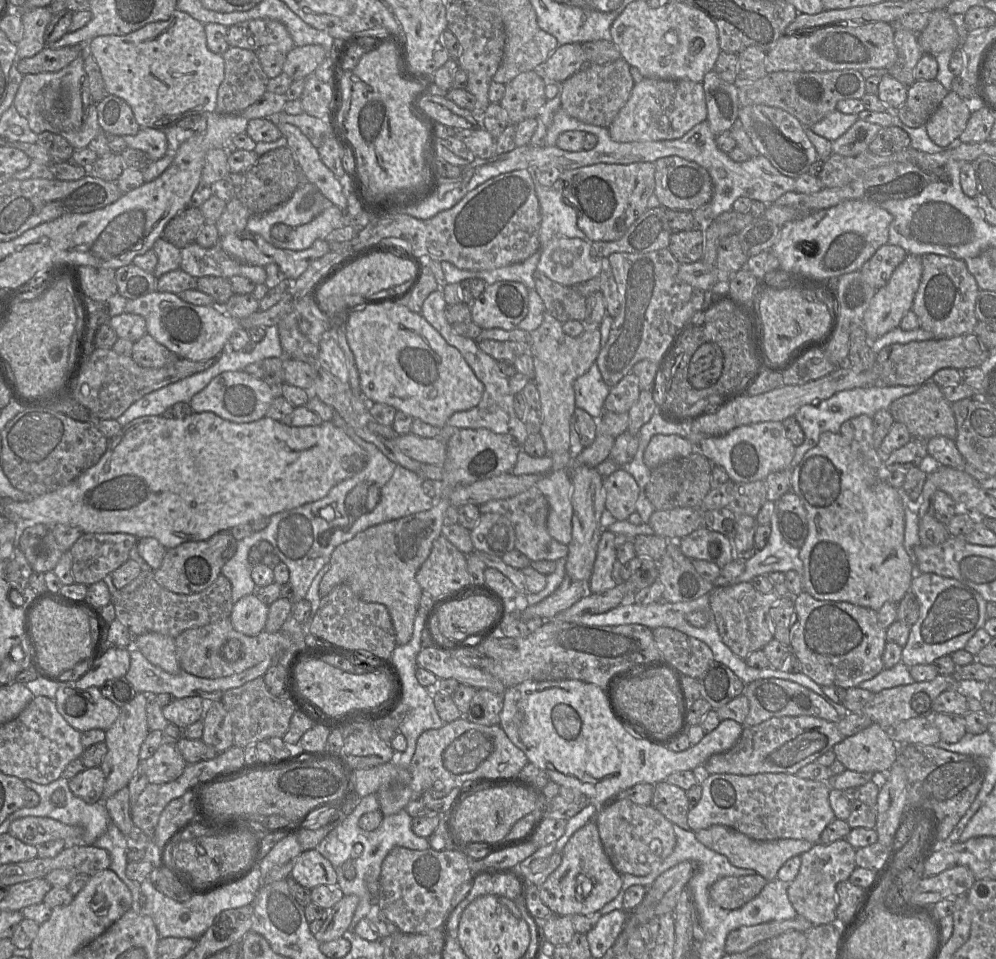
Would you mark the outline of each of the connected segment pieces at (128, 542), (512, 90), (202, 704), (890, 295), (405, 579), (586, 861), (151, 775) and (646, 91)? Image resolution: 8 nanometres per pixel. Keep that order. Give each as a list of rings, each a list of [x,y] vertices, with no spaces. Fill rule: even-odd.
[[[82,533],[68,550],[72,557],[71,573],[75,583],[90,586],[110,575],[129,559],[137,538],[124,533]]]
[[[538,70],[517,75],[505,84],[505,94],[500,105],[507,111],[510,123],[517,125],[527,118],[536,118],[548,100],[546,82]]]
[[[201,696],[175,698],[162,708],[162,713],[171,725],[184,730],[198,720],[203,722],[211,701]]]
[[[908,254],[904,261],[897,266],[888,283],[876,290],[862,320],[870,341],[876,340],[889,331],[900,327],[901,320],[912,309],[914,297],[920,285],[922,271],[921,256]]]
[[[447,498],[434,499],[434,506],[430,510],[372,526],[336,547],[329,561],[329,569],[319,584],[320,596],[328,595],[338,585],[348,585],[363,601],[384,605],[392,619],[397,646],[407,644],[413,634],[414,621],[423,594],[416,580],[416,574],[430,555],[434,541],[441,536],[444,515],[450,506],[451,504]]]
[[[595,821],[577,830],[561,852],[560,866],[539,886],[543,903],[560,916],[590,915],[612,901],[620,892],[622,875],[612,866],[601,843]]]
[[[167,739],[145,760],[145,775],[149,783],[163,784],[177,779],[186,765],[176,747],[176,740]]]
[[[644,78],[634,85],[627,103],[608,130],[611,139],[621,143],[673,140],[681,138],[704,120],[707,120],[707,107],[702,83]]]

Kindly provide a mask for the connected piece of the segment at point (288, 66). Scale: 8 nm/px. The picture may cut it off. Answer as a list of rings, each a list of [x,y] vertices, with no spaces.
[[[320,45],[296,46],[286,54],[283,72],[292,80],[307,78],[326,59],[328,52]]]

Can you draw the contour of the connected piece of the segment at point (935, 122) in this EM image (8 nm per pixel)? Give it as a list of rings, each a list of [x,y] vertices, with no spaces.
[[[949,91],[924,125],[930,139],[948,146],[965,130],[973,106],[954,91]]]

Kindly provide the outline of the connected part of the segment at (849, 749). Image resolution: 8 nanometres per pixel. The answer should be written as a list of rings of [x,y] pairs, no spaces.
[[[873,723],[857,734],[845,737],[832,751],[836,760],[848,770],[884,775],[897,759],[900,746],[888,730]]]

